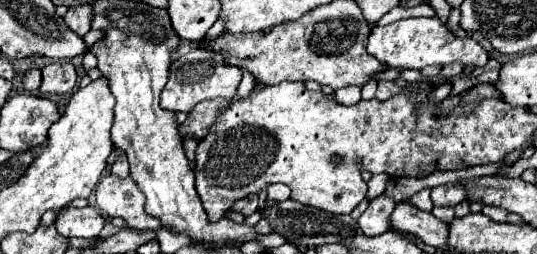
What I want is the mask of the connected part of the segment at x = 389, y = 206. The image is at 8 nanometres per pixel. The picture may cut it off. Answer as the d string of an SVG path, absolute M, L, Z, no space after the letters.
M387 195L375 197L369 203L369 207L363 211L363 215L359 217L359 227L363 229L363 233L367 237L375 237L375 235L389 231L389 217L391 217L395 205L397 203Z

